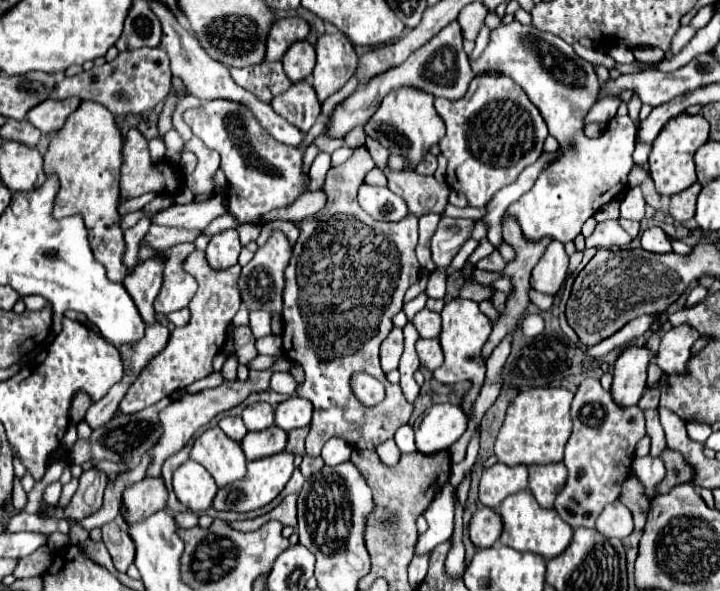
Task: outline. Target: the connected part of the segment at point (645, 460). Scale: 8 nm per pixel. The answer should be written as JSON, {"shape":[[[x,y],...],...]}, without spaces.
{"shape":[[[643,456],[643,458],[635,458],[633,460],[633,468],[635,474],[639,478],[639,482],[645,488],[645,496],[649,500],[653,500],[657,496],[657,486],[659,482],[665,478],[667,470],[665,464],[661,462],[661,458],[653,458],[653,456]]]}

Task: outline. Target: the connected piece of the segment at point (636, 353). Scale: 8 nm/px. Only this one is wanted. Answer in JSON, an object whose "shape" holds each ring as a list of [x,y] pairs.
{"shape":[[[629,346],[621,352],[613,370],[611,398],[617,406],[637,406],[643,390],[647,388],[647,364],[653,354],[643,346]]]}

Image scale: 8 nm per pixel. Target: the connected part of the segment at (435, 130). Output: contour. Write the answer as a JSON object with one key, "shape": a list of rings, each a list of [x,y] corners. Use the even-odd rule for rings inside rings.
{"shape":[[[401,86],[397,90],[391,90],[381,100],[381,106],[375,110],[373,118],[369,118],[369,122],[363,126],[365,134],[377,138],[391,152],[405,154],[411,160],[407,168],[413,170],[423,154],[429,150],[429,146],[437,144],[445,134],[445,126],[437,110],[433,110],[433,102],[435,98],[431,94],[425,94],[423,90],[413,90],[413,86]]]}

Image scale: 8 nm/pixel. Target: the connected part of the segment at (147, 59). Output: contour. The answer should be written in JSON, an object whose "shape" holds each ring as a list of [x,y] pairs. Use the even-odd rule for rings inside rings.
{"shape":[[[137,48],[123,50],[113,62],[105,62],[103,66],[93,66],[87,72],[65,76],[55,90],[55,96],[69,98],[77,96],[81,100],[91,100],[103,104],[113,114],[141,114],[157,106],[169,92],[171,86],[171,70],[169,56],[161,48]]]}

